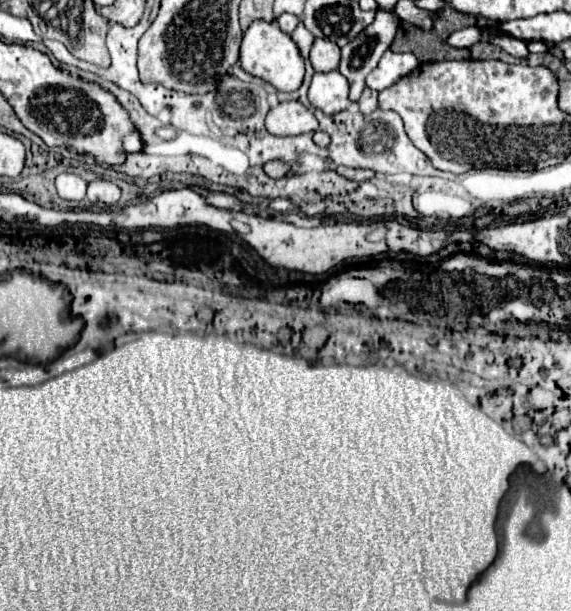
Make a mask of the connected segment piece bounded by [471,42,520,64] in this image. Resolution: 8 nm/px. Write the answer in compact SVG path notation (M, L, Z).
M479 42L471 48L471 54L475 60L501 60L507 64L516 64L520 60L505 54L501 48L493 46L491 42Z

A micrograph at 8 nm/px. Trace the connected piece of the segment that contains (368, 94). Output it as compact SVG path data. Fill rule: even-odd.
M365 88L359 98L359 108L363 114L371 114L373 110L377 110L377 92L371 88Z

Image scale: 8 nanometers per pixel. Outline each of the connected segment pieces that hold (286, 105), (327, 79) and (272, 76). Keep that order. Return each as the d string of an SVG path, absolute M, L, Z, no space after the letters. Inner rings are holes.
M281 102L271 108L265 126L275 136L297 136L305 132L315 132L319 128L317 118L301 102Z
M317 72L309 88L309 102L327 116L339 114L351 106L349 82L341 72Z
M253 22L247 32L243 34L241 42L241 68L271 86L275 86L281 92L293 92L303 84L305 76L305 60L299 52L297 42L291 38L291 34L283 32L277 22Z

